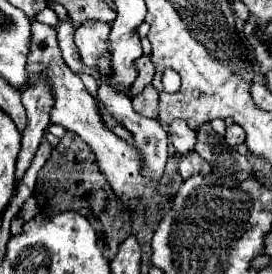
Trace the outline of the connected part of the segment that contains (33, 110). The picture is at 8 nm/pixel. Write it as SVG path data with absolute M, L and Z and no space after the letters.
M39 77L35 85L23 91L23 105L27 109L27 129L23 129L21 151L17 157L17 181L21 181L25 171L29 169L31 159L35 157L35 151L43 139L43 133L49 127L49 111L53 107L53 95L45 77Z

